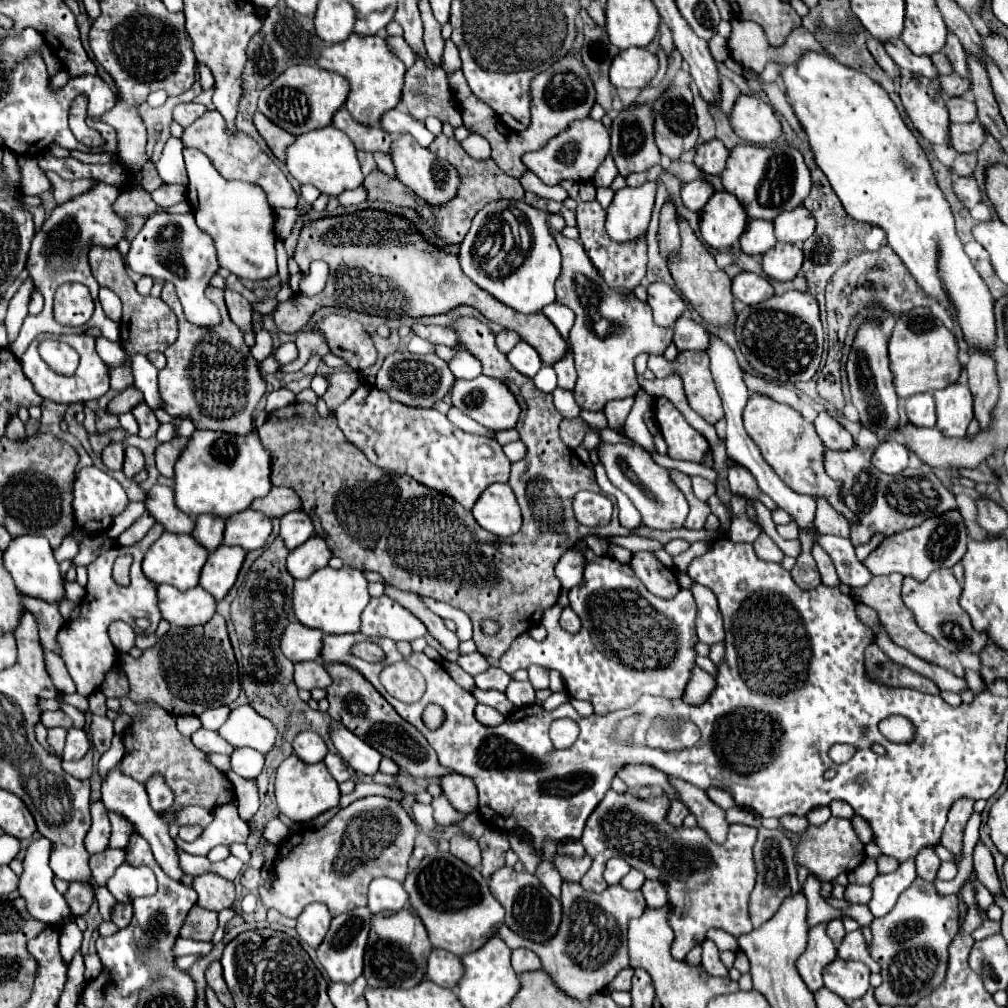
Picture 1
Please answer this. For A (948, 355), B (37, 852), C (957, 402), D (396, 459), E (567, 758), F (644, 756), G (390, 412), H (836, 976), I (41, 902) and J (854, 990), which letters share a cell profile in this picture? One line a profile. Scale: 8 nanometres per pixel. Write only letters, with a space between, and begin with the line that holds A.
A
B I
C
D G
E F
H J

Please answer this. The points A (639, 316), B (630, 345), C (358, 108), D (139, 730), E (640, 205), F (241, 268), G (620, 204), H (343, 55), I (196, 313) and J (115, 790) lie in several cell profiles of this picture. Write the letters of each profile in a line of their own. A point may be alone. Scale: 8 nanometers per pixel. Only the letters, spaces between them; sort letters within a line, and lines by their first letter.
A B
C H
D
E G
F
I
J

